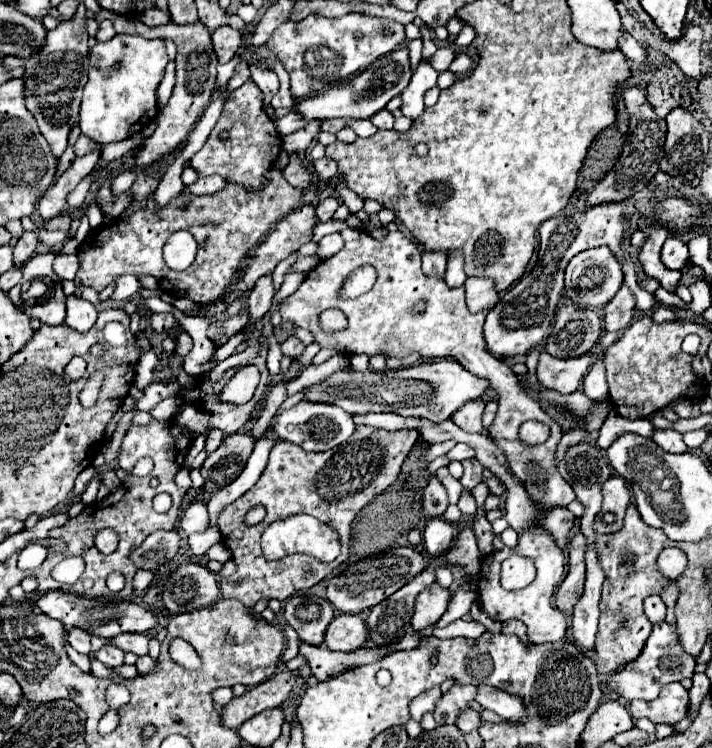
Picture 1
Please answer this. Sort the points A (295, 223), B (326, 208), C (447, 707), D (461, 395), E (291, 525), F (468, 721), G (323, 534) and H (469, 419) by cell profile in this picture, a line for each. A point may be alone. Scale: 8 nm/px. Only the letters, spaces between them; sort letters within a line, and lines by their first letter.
A
B
C
D
E G
F
H

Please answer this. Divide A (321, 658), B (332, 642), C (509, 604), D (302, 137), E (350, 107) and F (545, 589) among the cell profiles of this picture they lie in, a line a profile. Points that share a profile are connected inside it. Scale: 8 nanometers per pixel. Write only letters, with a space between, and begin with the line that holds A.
A
B
C F
D
E

